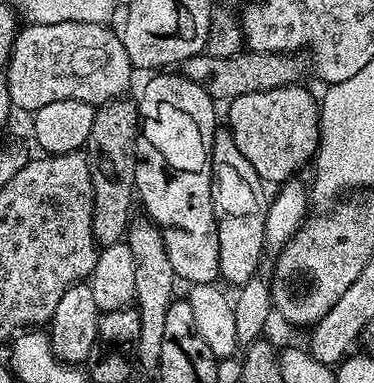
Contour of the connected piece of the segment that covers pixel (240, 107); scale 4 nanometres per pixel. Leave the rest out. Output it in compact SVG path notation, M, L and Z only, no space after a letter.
M293 83L287 87L277 87L267 91L256 93L244 93L244 97L236 97L229 100L230 124L228 130L230 136L236 141L236 147L248 161L252 161L252 169L262 178L267 185L281 185L293 180L294 175L302 166L309 164L317 156L320 142L320 103L308 88Z

